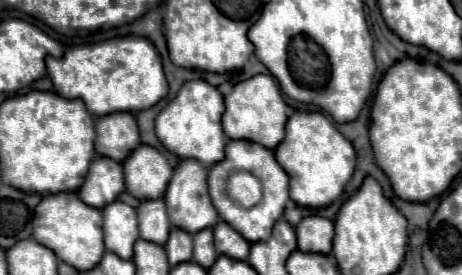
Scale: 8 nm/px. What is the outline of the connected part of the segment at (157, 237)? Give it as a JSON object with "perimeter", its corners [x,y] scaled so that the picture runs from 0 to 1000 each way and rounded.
{"perimeter":[[[353,724],[305,731],[305,745],[297,753],[297,782],[301,782],[305,869],[357,891],[370,811],[361,796],[361,760],[357,760]]]}

